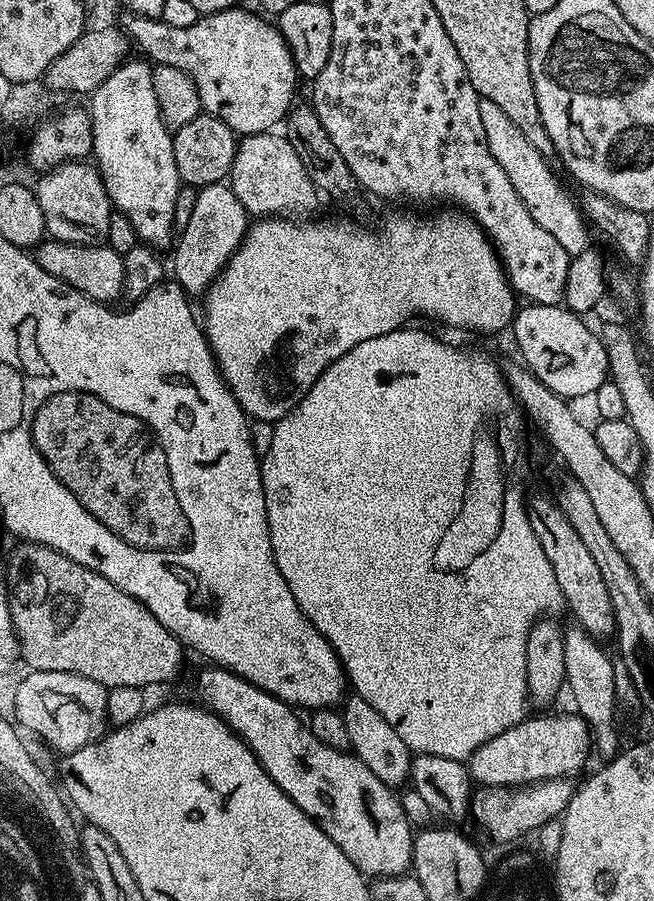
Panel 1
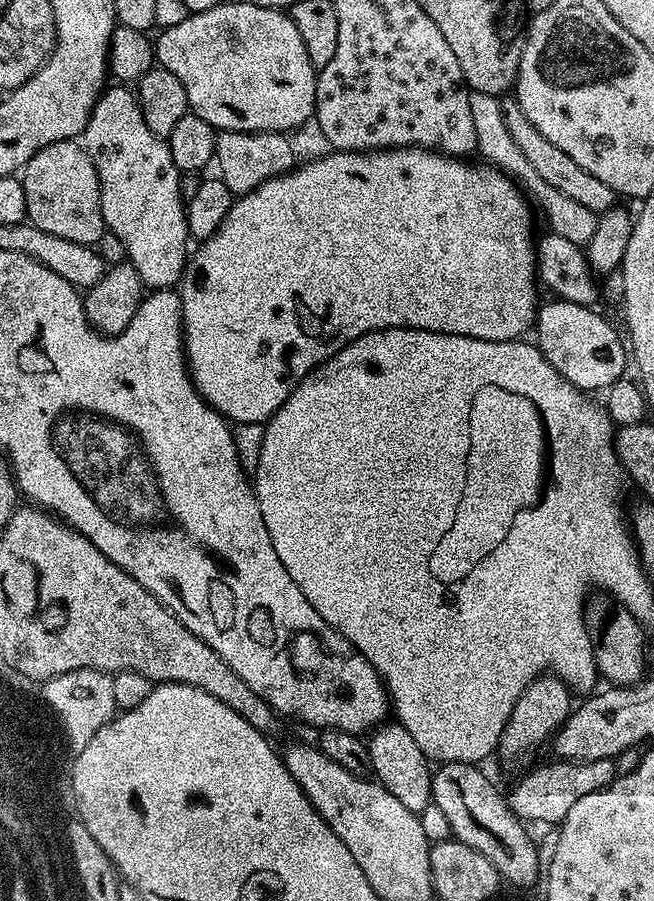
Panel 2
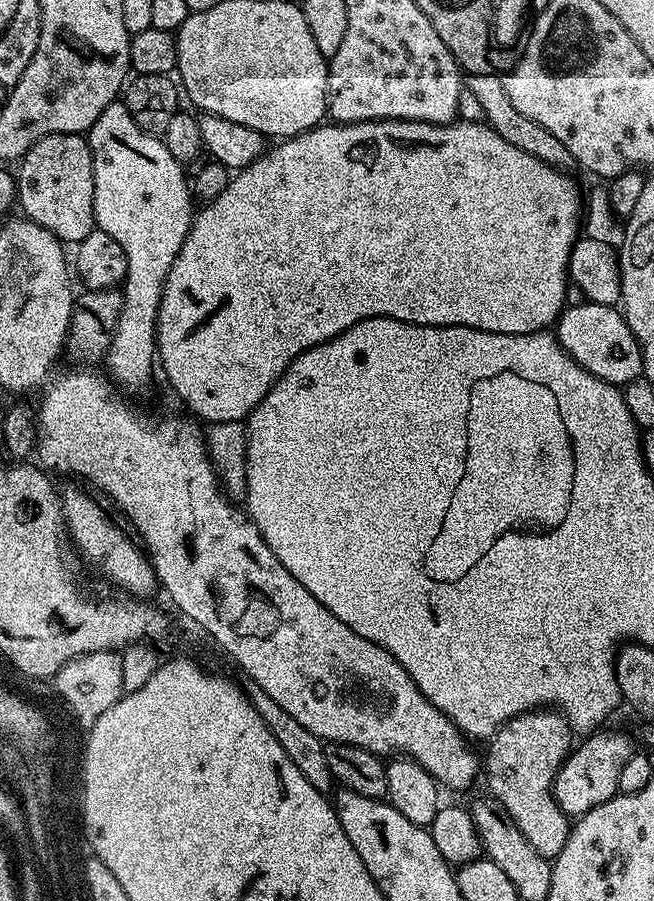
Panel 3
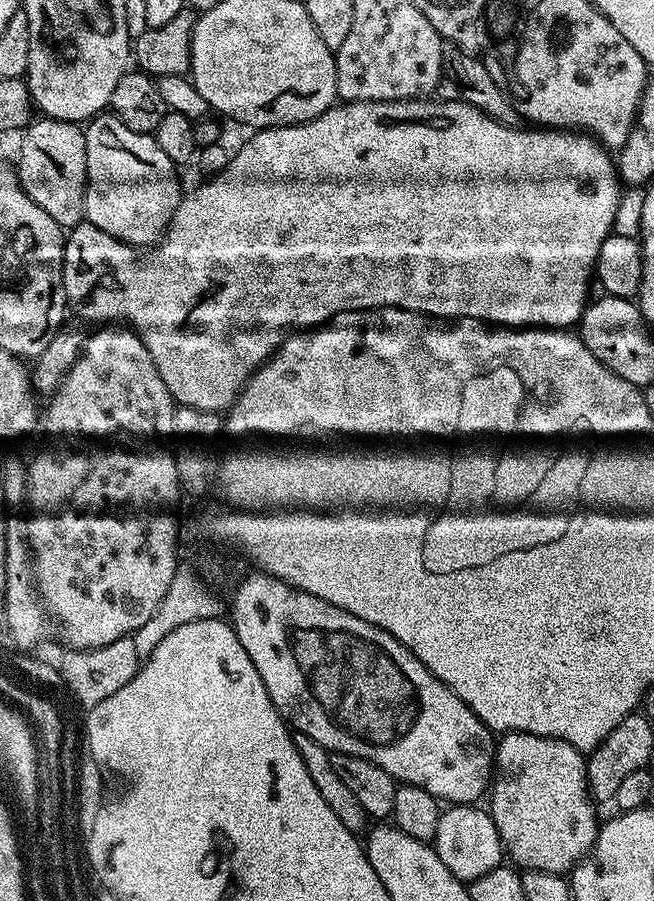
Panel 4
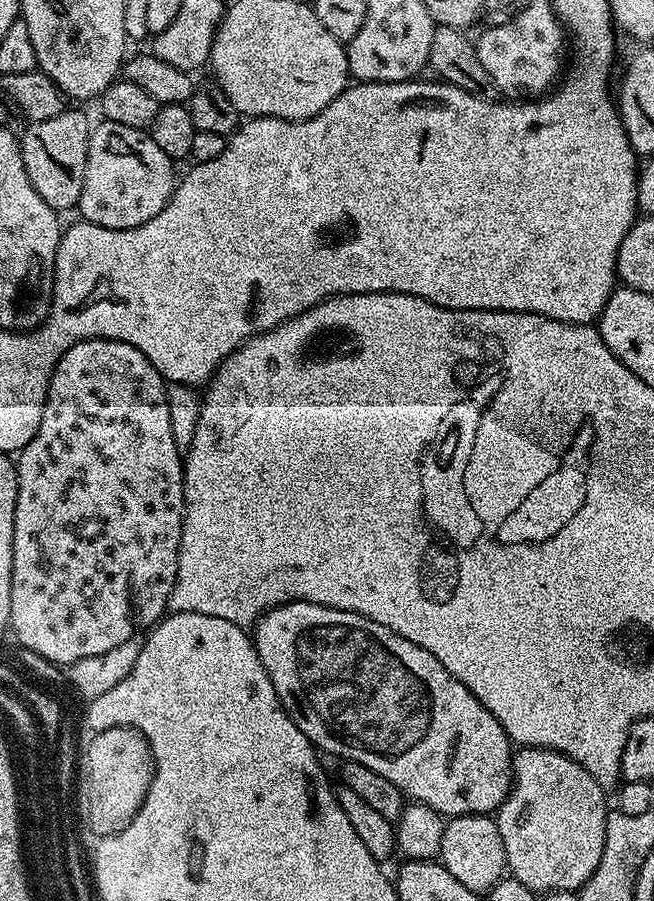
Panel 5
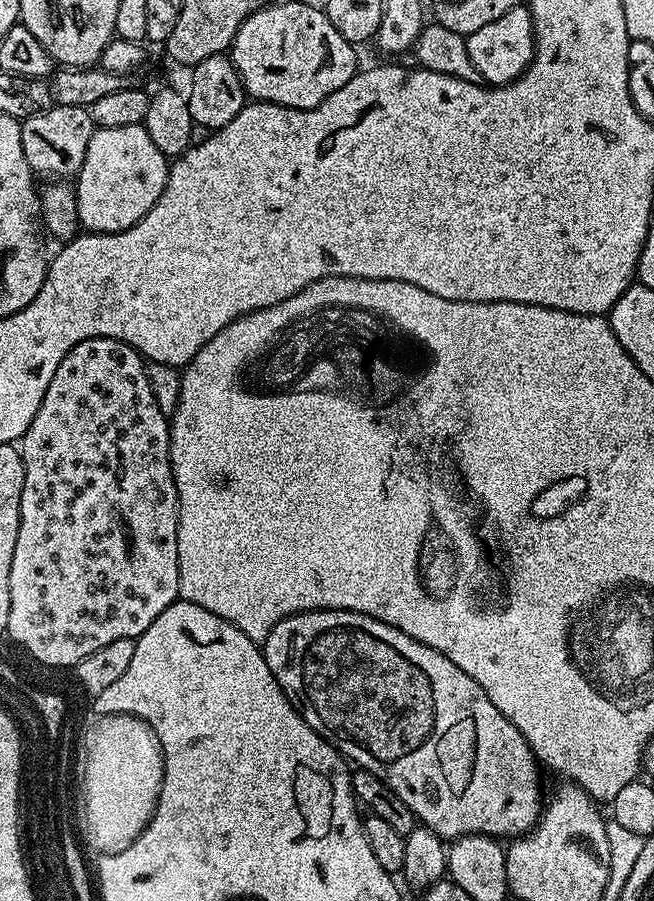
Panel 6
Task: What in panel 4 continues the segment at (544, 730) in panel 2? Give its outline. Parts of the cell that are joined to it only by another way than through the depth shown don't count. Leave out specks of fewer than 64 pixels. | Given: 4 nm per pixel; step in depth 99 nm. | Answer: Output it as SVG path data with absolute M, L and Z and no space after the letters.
M525 732L503 733L494 748L491 796L490 813L500 835L503 851L509 857L512 855L521 869L568 874L596 845L597 805L588 790L588 761L585 753L570 746L570 742Z

